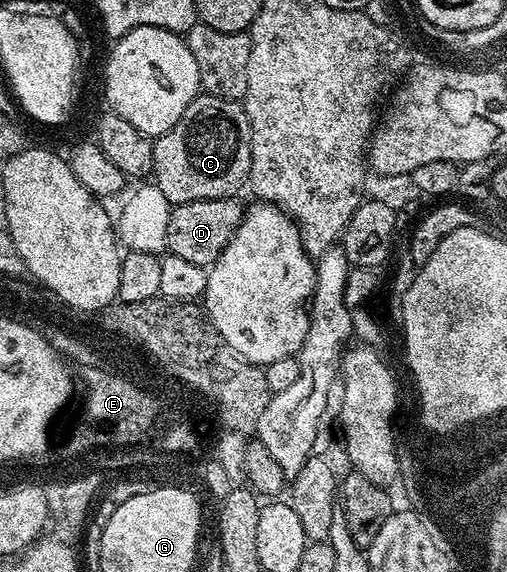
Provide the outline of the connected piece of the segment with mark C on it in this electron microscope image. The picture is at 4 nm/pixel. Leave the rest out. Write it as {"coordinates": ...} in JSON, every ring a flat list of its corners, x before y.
{"coordinates":[[207,93,196,96,194,101,182,113,178,125,165,135,155,136,152,144,152,174,156,187,162,189,166,201,173,205,207,199,230,199,236,190,247,184,252,164,252,130,250,121,244,112,243,102,234,99,214,97]]}

